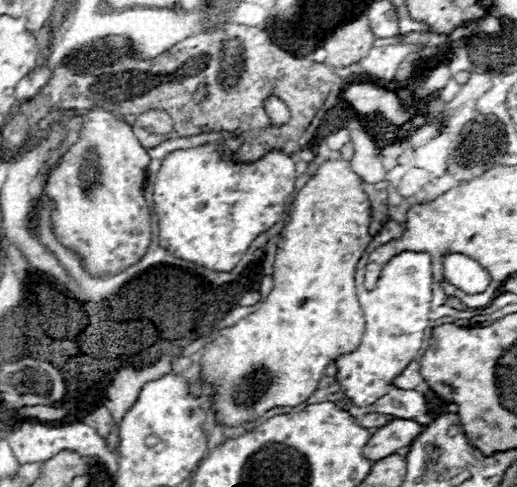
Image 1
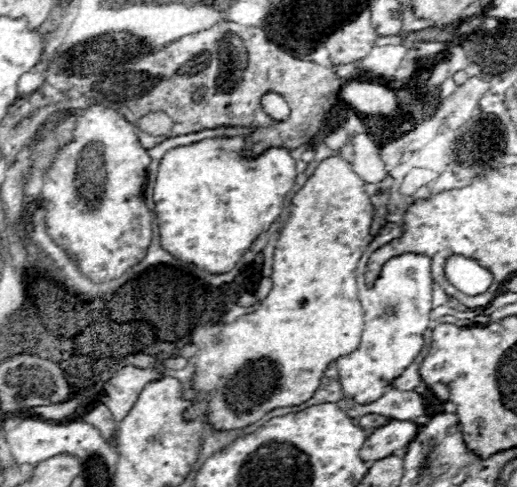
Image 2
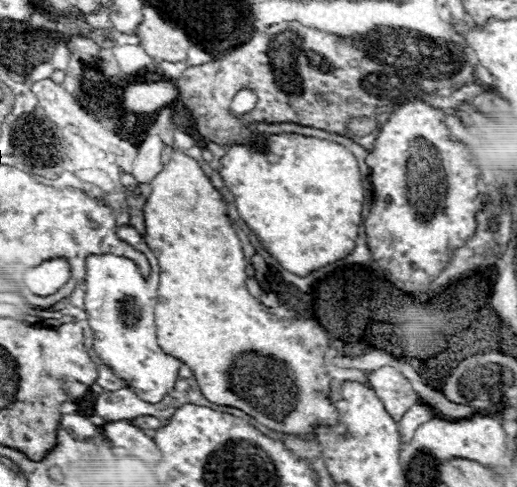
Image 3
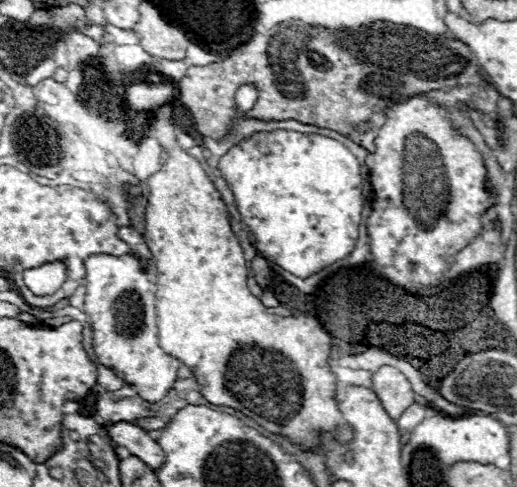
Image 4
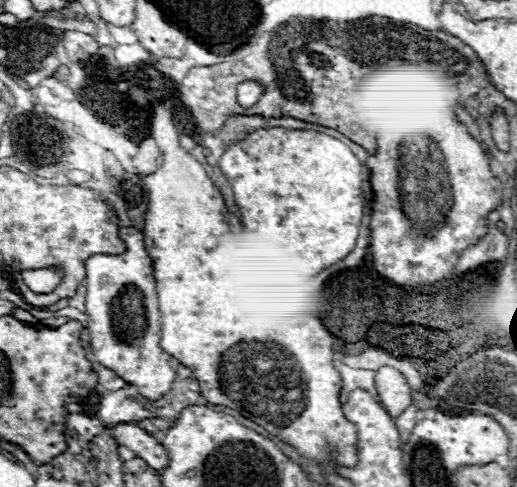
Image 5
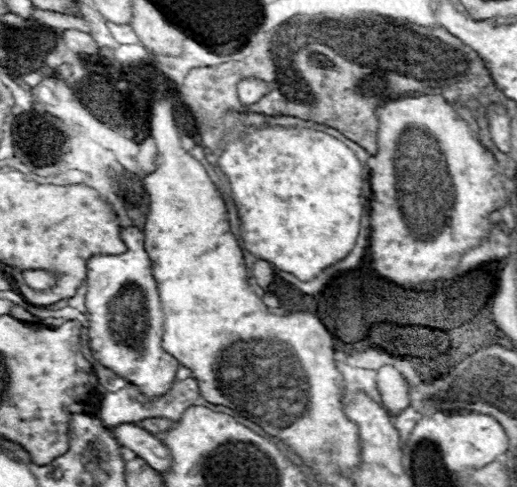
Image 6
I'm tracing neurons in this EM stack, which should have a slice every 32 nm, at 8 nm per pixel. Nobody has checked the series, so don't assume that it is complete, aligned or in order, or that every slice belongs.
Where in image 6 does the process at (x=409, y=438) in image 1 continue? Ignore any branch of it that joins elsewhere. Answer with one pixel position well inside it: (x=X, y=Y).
(x=148, y=448)

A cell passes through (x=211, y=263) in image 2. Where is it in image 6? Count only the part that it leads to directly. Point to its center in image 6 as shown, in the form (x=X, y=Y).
(x=298, y=193)

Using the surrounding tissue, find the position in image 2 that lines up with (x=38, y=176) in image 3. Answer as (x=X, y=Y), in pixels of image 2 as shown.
(x=478, y=176)

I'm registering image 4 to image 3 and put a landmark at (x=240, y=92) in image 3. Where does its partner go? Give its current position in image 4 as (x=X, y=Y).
(x=240, y=92)

